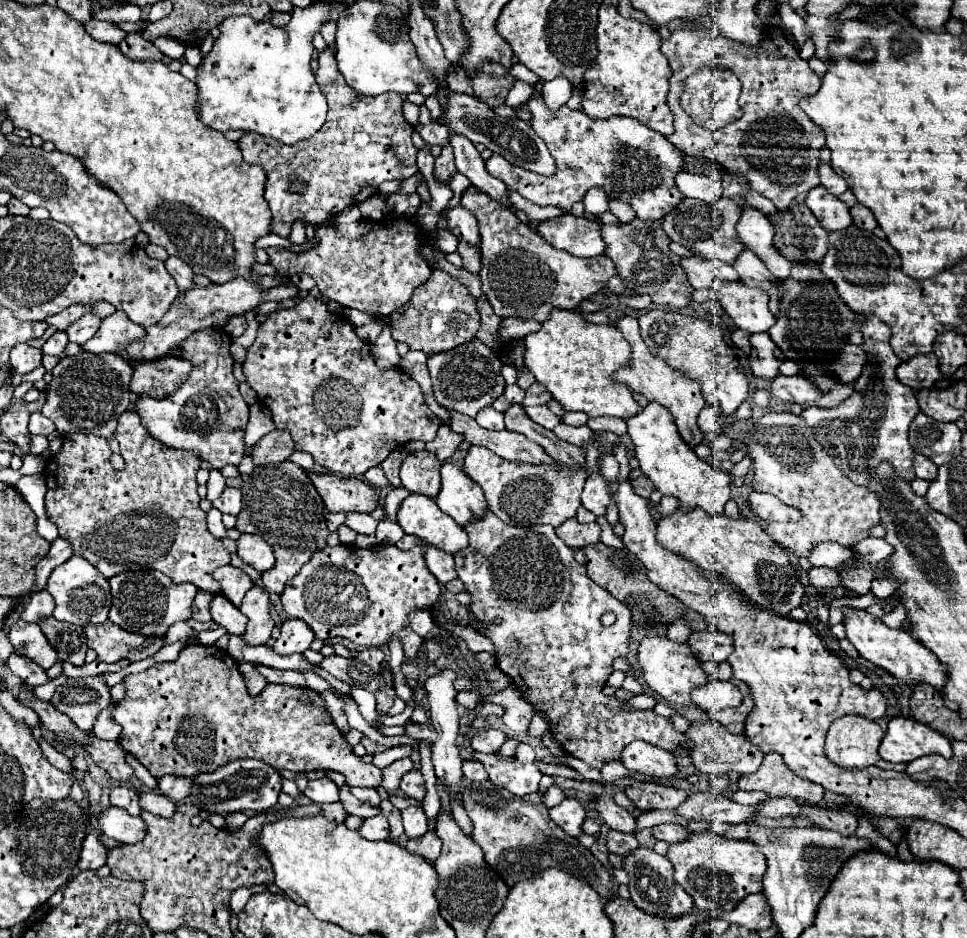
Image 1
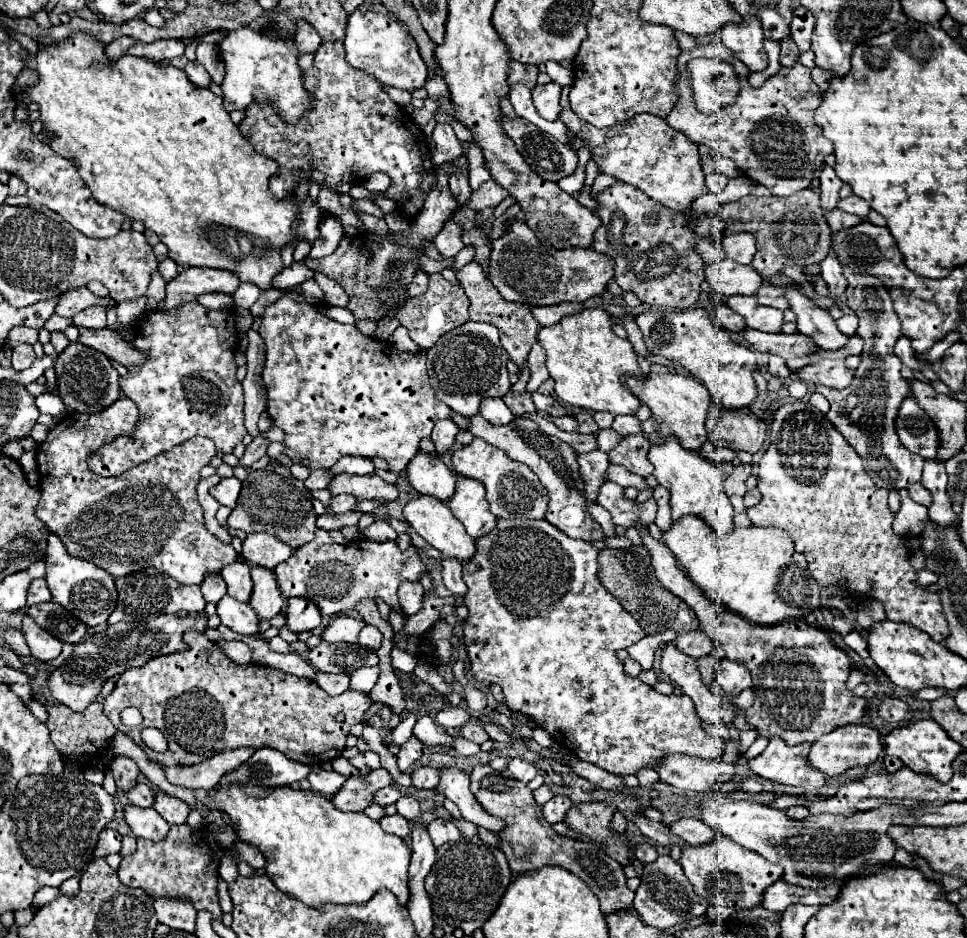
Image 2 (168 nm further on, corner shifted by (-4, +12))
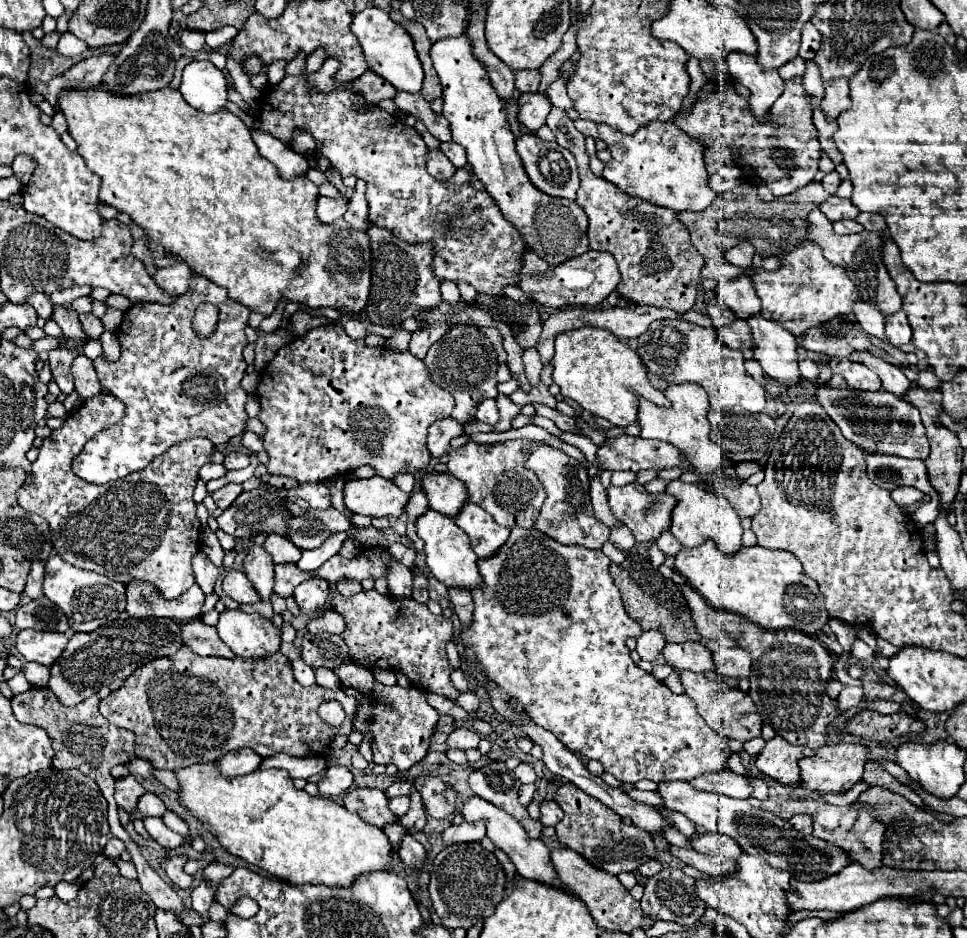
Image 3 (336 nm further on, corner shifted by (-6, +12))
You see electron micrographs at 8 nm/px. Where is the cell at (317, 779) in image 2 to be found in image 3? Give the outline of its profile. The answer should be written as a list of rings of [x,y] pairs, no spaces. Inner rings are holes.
[[[327,768],[323,780],[317,786],[321,796],[331,798],[331,796],[347,792],[351,784],[353,784],[353,774],[349,768]]]

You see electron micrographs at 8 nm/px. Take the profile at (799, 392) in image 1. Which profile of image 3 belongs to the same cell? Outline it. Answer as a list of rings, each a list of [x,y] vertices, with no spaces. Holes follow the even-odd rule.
[[[833,358],[829,362],[829,368],[833,372],[843,374],[847,384],[851,388],[855,388],[855,390],[881,390],[879,376],[873,370],[869,370],[867,366],[863,366],[863,364],[855,364],[855,362],[849,362],[849,360]]]

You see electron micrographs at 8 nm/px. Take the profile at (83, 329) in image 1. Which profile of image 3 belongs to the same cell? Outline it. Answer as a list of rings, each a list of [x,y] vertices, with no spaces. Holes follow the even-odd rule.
[[[79,314],[79,320],[81,320],[81,328],[89,340],[97,340],[105,330],[101,320],[93,314]]]

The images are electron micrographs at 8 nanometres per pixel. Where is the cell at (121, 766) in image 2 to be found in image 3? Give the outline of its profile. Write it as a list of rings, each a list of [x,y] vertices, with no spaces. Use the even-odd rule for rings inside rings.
[[[127,776],[123,780],[117,780],[115,782],[115,800],[117,800],[117,806],[125,812],[133,812],[135,806],[137,806],[137,800],[145,794],[143,786],[133,778],[133,776]]]

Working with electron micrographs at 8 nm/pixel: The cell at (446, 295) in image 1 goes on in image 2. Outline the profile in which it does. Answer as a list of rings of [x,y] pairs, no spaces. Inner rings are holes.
[[[429,274],[429,286],[427,292],[423,292],[417,298],[409,298],[395,314],[395,318],[405,326],[411,334],[411,338],[425,350],[429,350],[435,340],[439,340],[443,334],[447,334],[451,328],[457,328],[459,324],[465,324],[469,320],[469,300],[463,292],[463,286],[451,284],[441,274]]]

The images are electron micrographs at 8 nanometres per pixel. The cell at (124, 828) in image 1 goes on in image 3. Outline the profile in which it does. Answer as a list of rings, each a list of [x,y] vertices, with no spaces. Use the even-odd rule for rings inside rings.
[[[145,818],[143,824],[145,824],[145,828],[149,830],[151,838],[153,838],[157,844],[161,844],[163,848],[167,848],[167,850],[179,848],[179,846],[185,842],[185,838],[179,836],[179,834],[175,834],[173,830],[169,830],[169,828],[163,824],[161,818]]]

